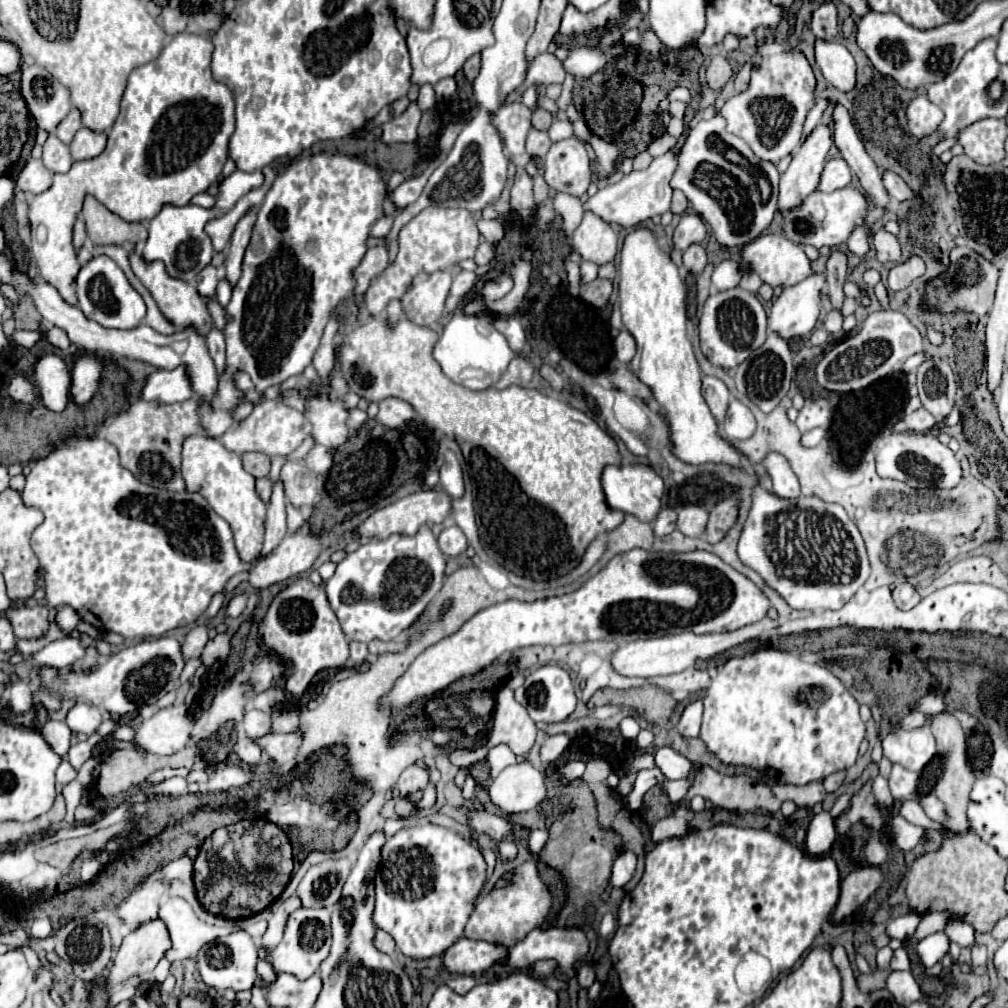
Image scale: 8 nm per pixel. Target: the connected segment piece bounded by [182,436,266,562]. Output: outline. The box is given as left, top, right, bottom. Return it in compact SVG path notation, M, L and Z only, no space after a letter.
M190 436L184 440L182 448L182 476L186 480L186 490L202 494L210 508L230 524L240 558L246 562L254 560L262 550L266 504L256 492L256 478L242 468L240 456L226 450L218 438Z

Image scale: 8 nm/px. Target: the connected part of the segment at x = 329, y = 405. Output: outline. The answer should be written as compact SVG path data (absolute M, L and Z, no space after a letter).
M328 396L312 398L306 404L306 416L312 422L314 440L326 448L338 448L348 440L348 412L340 402L330 402Z

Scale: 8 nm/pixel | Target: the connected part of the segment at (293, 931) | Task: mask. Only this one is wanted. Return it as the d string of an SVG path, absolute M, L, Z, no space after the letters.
M300 906L296 912L288 916L284 938L274 948L274 952L268 954L268 960L276 972L288 972L288 974L294 974L298 980L306 980L318 970L322 960L328 956L330 942L332 942L330 912L326 908L302 908Z

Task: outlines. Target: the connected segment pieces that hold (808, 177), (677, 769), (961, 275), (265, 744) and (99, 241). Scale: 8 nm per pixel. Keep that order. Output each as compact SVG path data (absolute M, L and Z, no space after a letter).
M818 124L792 156L788 170L780 176L780 210L790 210L800 206L800 202L816 190L820 182L820 172L826 164L826 154L834 144L830 126Z
M664 746L656 752L656 766L664 772L664 776L668 776L670 780L678 780L678 778L688 778L690 770L692 770L692 762L682 756L680 752L674 752L672 748Z
M956 246L950 252L950 264L940 274L926 282L924 298L922 298L922 310L928 312L940 312L940 314L954 314L954 312L972 312L978 316L984 316L994 300L998 270L994 264L978 256L974 250L966 246Z
M300 730L294 732L268 732L260 738L254 738L254 742L276 762L280 770L290 768L294 764L294 756L298 754L298 744L302 744Z
M86 196L82 214L86 220L88 238L96 246L108 246L108 244L122 246L124 242L136 244L148 238L148 230L144 228L144 224L132 224L122 220L92 196Z

